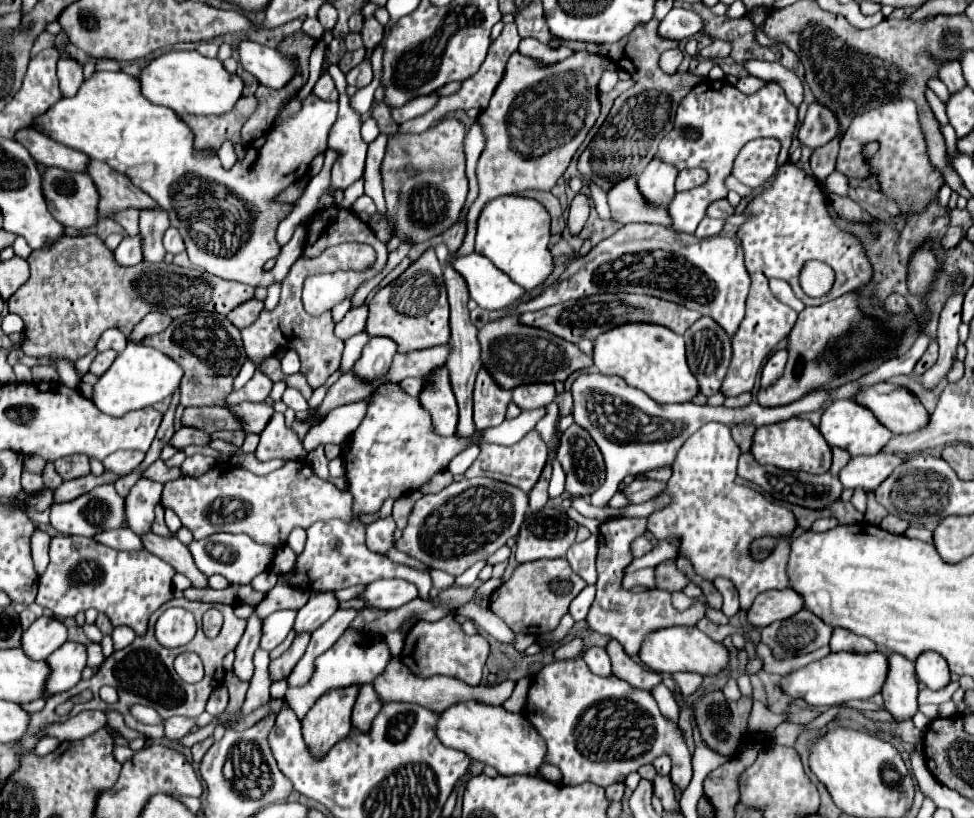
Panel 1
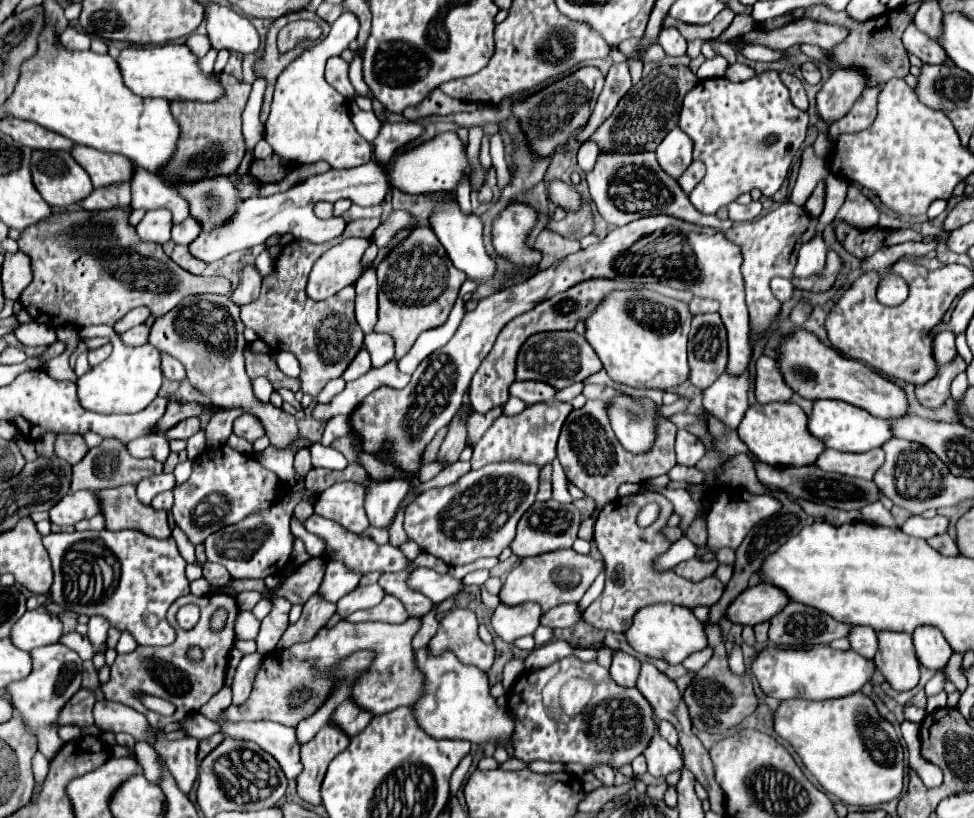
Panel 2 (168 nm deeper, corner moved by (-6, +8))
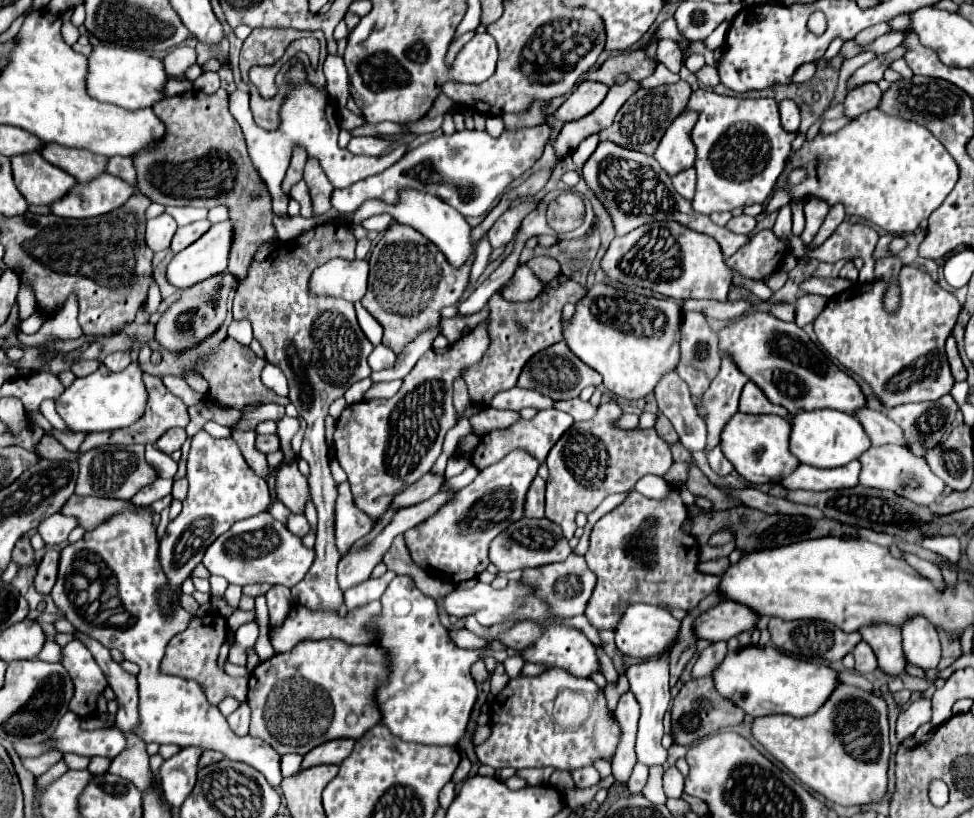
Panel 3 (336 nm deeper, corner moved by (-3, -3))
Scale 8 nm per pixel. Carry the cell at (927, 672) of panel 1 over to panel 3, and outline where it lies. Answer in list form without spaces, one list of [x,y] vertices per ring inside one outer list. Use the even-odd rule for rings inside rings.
[[[915,616],[901,626],[901,632],[907,662],[923,672],[937,670],[941,660],[941,644],[935,626],[925,618]]]

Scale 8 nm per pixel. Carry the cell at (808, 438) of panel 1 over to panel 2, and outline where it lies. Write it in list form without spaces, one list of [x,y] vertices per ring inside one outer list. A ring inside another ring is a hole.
[[[768,403],[768,405],[750,405],[744,413],[738,435],[748,445],[750,453],[754,453],[762,463],[768,465],[784,465],[784,467],[804,467],[816,461],[816,455],[824,451],[818,439],[808,435],[808,417],[794,403]]]

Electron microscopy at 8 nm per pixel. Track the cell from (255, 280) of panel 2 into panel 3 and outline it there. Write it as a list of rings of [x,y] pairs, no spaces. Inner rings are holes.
[[[223,88],[215,94],[189,90],[179,96],[163,98],[153,108],[165,122],[167,134],[155,150],[141,152],[133,158],[139,188],[151,202],[163,206],[201,206],[209,210],[217,204],[227,204],[229,218],[235,222],[229,272],[237,278],[237,284],[241,284],[259,246],[275,242],[277,232],[271,222],[271,202],[265,196],[265,188],[255,188],[257,176],[253,174],[241,126],[229,112],[227,92]],[[253,192],[259,194],[255,202],[251,200]]]

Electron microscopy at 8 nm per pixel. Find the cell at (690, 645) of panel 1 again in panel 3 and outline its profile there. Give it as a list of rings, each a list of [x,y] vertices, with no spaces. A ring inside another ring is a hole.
[[[633,604],[629,610],[623,614],[617,630],[615,630],[615,644],[617,648],[631,658],[657,658],[657,654],[667,654],[673,650],[675,642],[679,638],[679,620],[671,616],[669,610],[649,606],[649,604]]]

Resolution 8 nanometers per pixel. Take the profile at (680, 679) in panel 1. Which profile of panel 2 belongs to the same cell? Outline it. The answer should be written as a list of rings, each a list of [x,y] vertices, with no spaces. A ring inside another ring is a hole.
[[[708,645],[704,651],[698,651],[698,653],[692,653],[688,659],[684,659],[682,661],[682,665],[688,669],[688,671],[692,671],[692,673],[696,673],[698,669],[702,669],[708,661],[710,661],[710,657],[712,657],[712,647]]]

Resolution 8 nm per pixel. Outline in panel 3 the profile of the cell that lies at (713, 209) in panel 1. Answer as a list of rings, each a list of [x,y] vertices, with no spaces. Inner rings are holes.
[[[741,214],[739,218],[731,218],[731,220],[727,222],[727,228],[729,228],[731,232],[737,232],[737,234],[751,234],[751,232],[755,230],[755,224],[757,224],[755,218],[751,218],[751,216],[747,216],[747,214]]]

